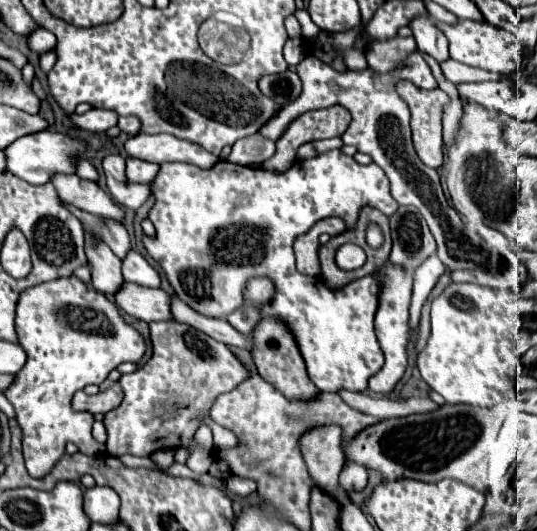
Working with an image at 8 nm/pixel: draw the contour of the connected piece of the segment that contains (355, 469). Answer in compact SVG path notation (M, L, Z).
M349 461L347 465L343 465L343 469L339 473L339 483L347 491L353 491L353 489L361 491L367 485L367 469L363 465Z

